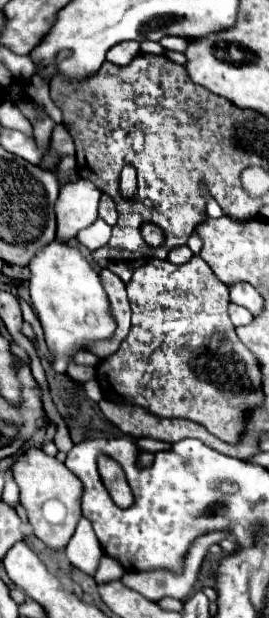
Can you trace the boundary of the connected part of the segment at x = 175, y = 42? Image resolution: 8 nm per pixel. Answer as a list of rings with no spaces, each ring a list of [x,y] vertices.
[[[163,37],[161,41],[159,41],[159,45],[161,47],[165,47],[165,49],[175,49],[175,51],[185,51],[185,47],[187,47],[187,39],[183,39],[183,37]]]

